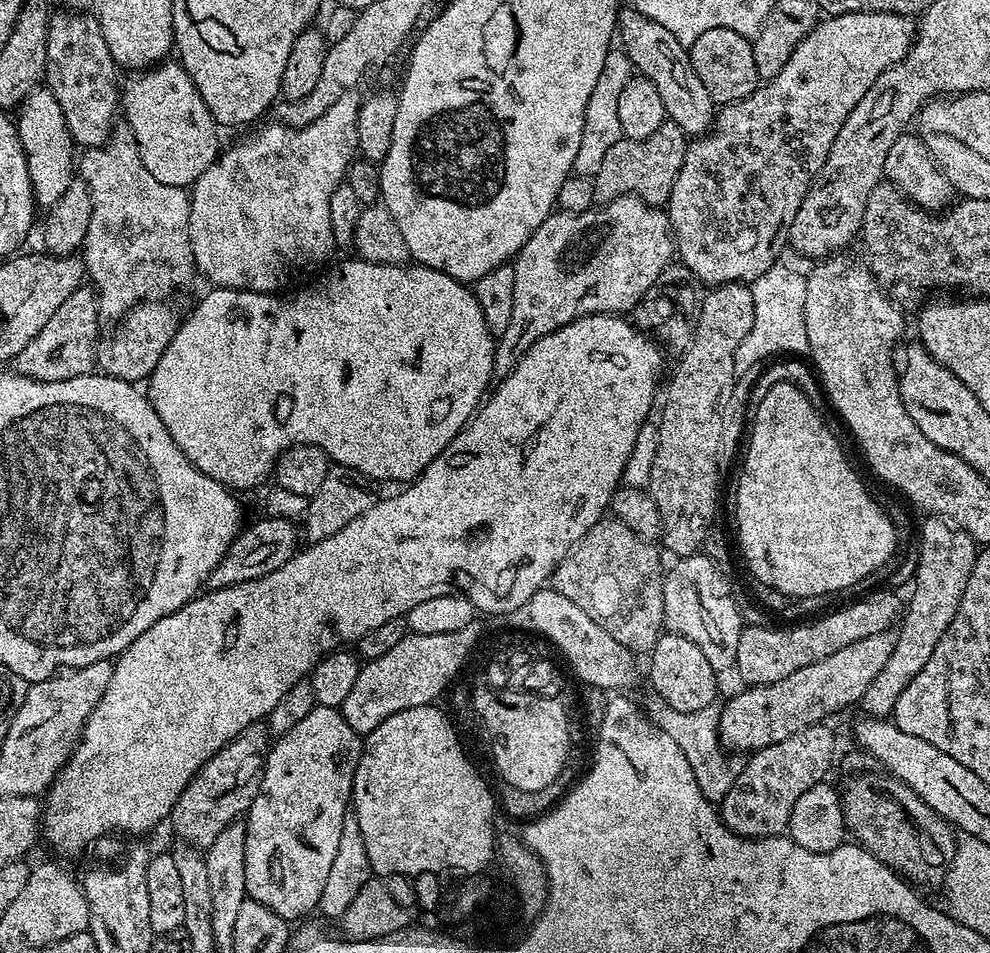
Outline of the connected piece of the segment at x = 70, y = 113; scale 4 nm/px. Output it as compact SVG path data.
M72 10L63 11L53 11L48 21L46 87L52 91L54 98L58 98L58 106L62 106L62 114L66 118L66 126L72 135L73 145L81 149L99 148L108 141L114 121L117 119L115 116L118 116L118 84L116 88L118 66L110 54L110 46L106 46L106 38L102 38L99 19L92 14L77 14Z

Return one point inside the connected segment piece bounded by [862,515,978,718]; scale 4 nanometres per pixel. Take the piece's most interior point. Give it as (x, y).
(947, 554)

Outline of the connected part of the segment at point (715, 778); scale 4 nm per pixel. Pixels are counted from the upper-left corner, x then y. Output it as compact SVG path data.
M652 698L646 704L646 715L663 732L670 734L674 742L678 742L678 750L686 754L686 762L690 762L690 770L694 770L694 778L704 797L713 802L723 800L732 785L734 772L728 769L728 760L724 757L726 752L720 742L720 708L713 706L693 712L679 712L668 707L663 700Z

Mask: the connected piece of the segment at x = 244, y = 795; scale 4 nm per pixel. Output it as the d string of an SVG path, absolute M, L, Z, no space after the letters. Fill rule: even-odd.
M257 722L246 726L242 734L234 737L226 747L218 750L218 754L214 754L214 758L210 758L210 762L200 767L172 807L170 825L183 843L207 850L230 822L247 813L260 789L269 747L270 733L263 723Z

